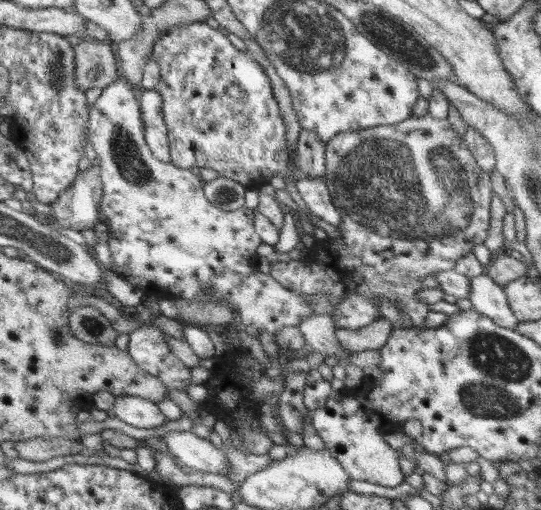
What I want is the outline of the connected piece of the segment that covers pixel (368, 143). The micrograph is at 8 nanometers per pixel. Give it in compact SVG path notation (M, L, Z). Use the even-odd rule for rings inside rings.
M429 113L420 118L412 116L392 126L335 134L326 143L326 176L323 181L333 206L341 215L342 225L338 229L344 236L343 240L330 239L307 252L309 266L300 260L270 262L269 276L299 294L330 293L336 302L334 311L352 291L372 299L376 307L380 306L380 298L388 298L398 310L408 313L416 330L424 330L426 315L431 309L430 304L418 298L418 291L424 289L420 280L442 270L452 270L461 256L486 241L494 194L489 176L476 164L465 137L458 136L447 119L438 119Z

